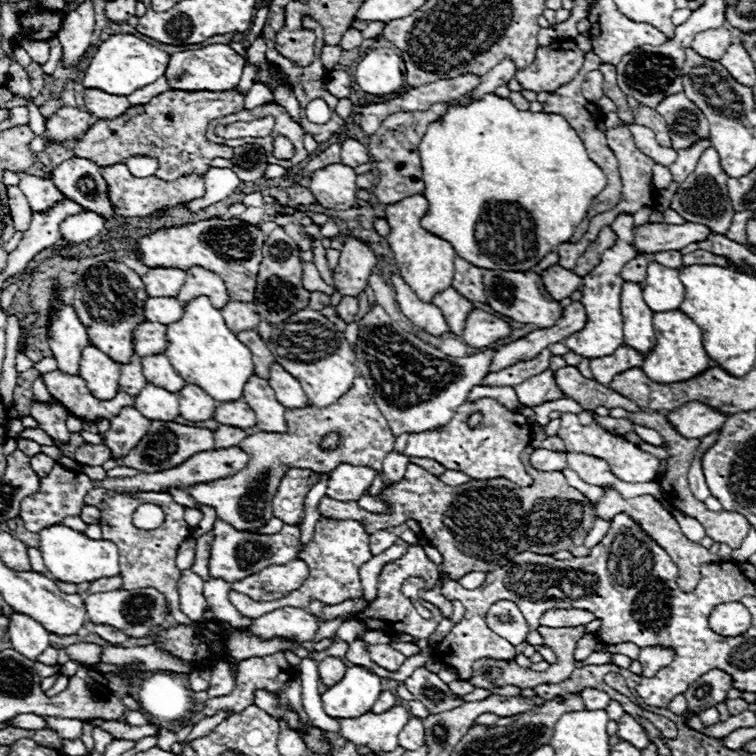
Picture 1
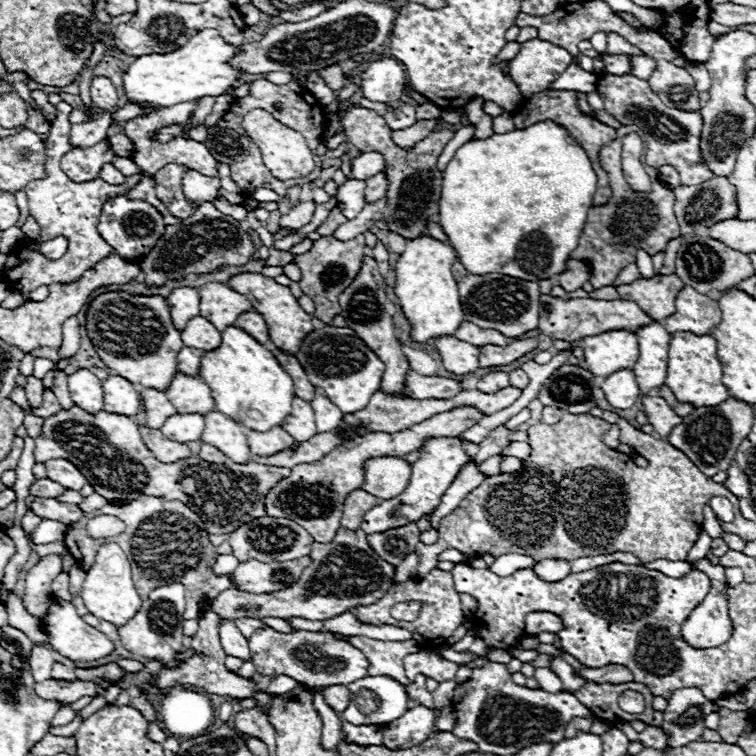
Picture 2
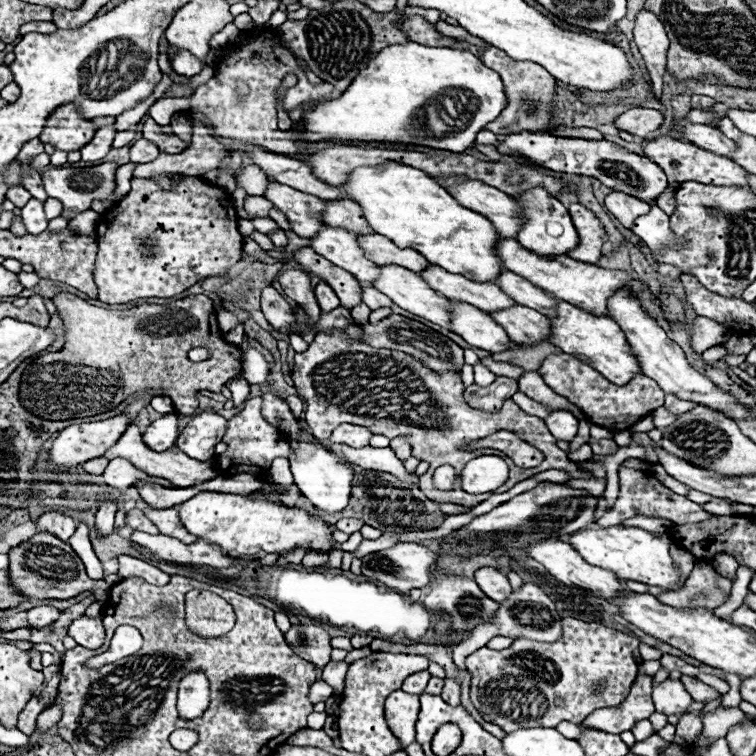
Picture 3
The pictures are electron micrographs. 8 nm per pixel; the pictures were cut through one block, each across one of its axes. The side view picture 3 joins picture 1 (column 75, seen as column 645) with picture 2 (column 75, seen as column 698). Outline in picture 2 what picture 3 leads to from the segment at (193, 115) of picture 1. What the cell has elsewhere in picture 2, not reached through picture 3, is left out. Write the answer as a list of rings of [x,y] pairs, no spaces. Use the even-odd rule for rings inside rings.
[[[102,140],[92,148],[72,148],[68,154],[64,154],[62,170],[72,182],[88,182],[98,178],[102,166],[112,162],[112,158],[114,152],[110,150],[110,144]]]

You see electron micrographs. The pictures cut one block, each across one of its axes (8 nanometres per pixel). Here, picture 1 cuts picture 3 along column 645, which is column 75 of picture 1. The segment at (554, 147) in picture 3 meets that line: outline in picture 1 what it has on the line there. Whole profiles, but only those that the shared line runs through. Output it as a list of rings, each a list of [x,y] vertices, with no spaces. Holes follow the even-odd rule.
[[[78,156],[64,160],[52,170],[52,182],[64,196],[80,206],[100,212],[106,220],[114,216],[114,208],[110,206],[106,194],[106,180],[100,174],[100,166],[92,160]]]

